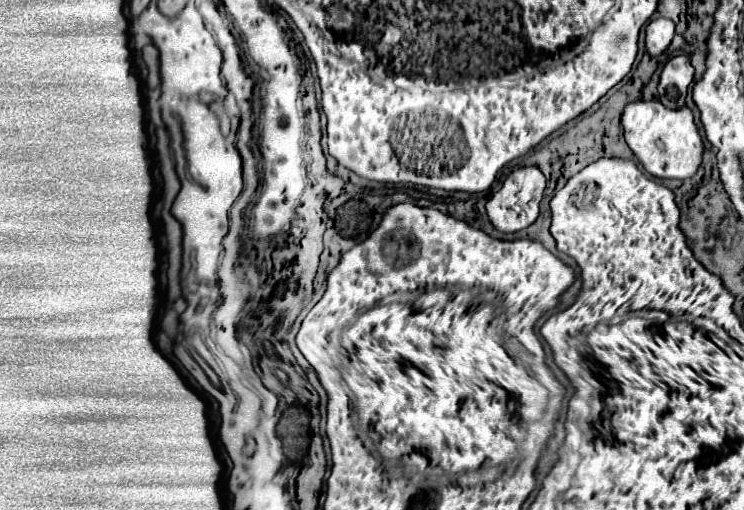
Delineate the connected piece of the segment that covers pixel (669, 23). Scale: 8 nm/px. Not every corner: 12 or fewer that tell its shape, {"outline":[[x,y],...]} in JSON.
{"outline":[[660,17],[646,27],[646,49],[660,55],[674,37],[674,21]]}

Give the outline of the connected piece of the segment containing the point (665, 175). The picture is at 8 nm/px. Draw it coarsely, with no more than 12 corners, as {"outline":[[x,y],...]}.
{"outline":[[632,101],[621,125],[650,175],[688,179],[704,145],[688,107]]}

